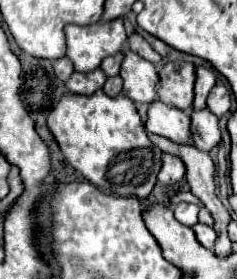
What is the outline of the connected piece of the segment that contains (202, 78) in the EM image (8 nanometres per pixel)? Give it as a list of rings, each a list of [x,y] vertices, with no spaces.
[[[198,67],[196,69],[196,97],[194,97],[194,111],[206,109],[206,97],[210,93],[210,89],[214,87],[216,77],[210,69]]]

